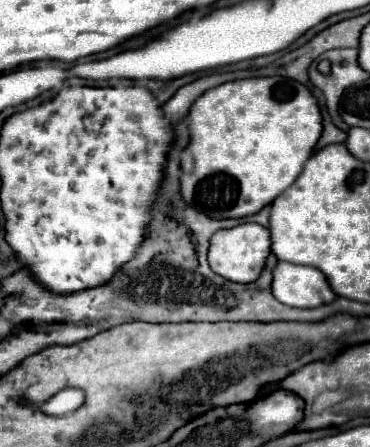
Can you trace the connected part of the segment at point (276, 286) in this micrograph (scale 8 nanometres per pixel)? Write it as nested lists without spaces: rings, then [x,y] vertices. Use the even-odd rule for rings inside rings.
[[[278,261],[272,275],[272,295],[288,307],[312,309],[336,299],[336,293],[316,267]]]

